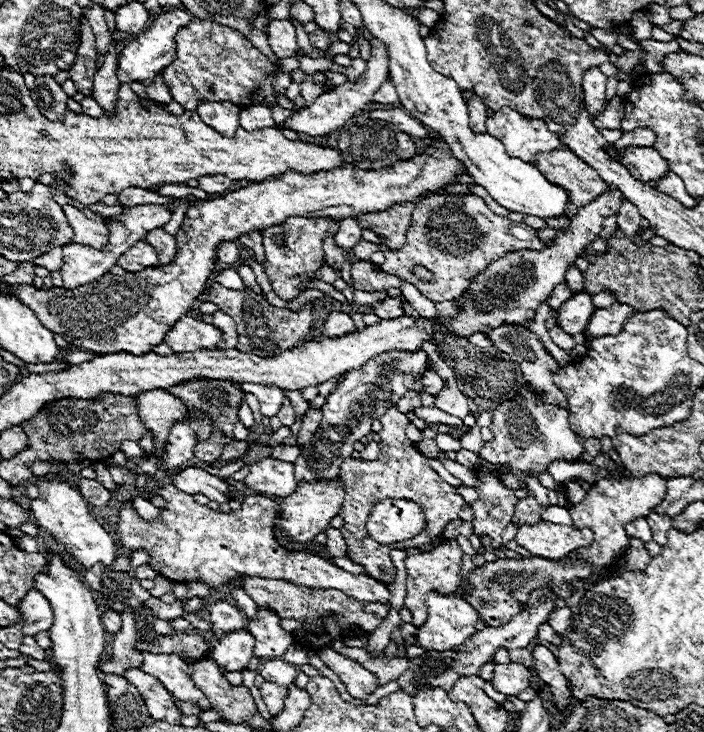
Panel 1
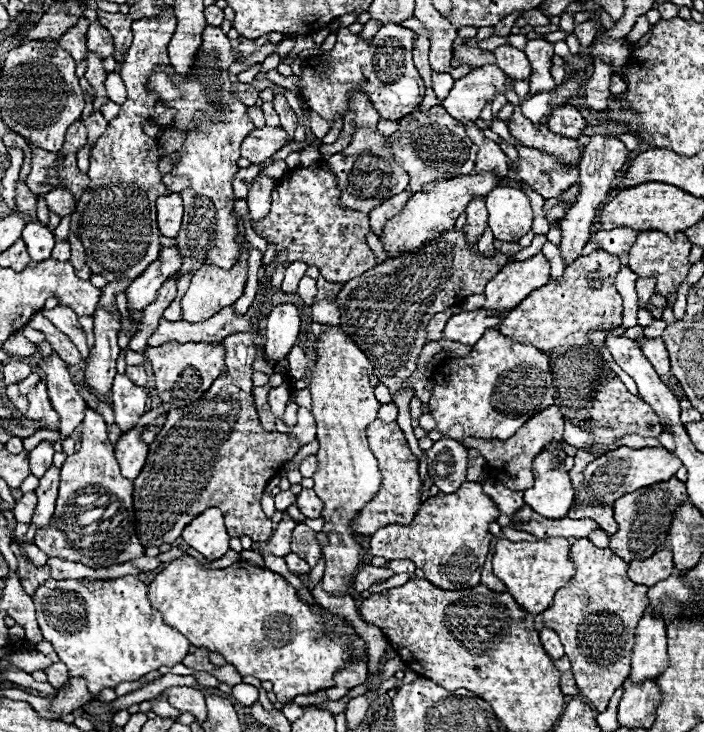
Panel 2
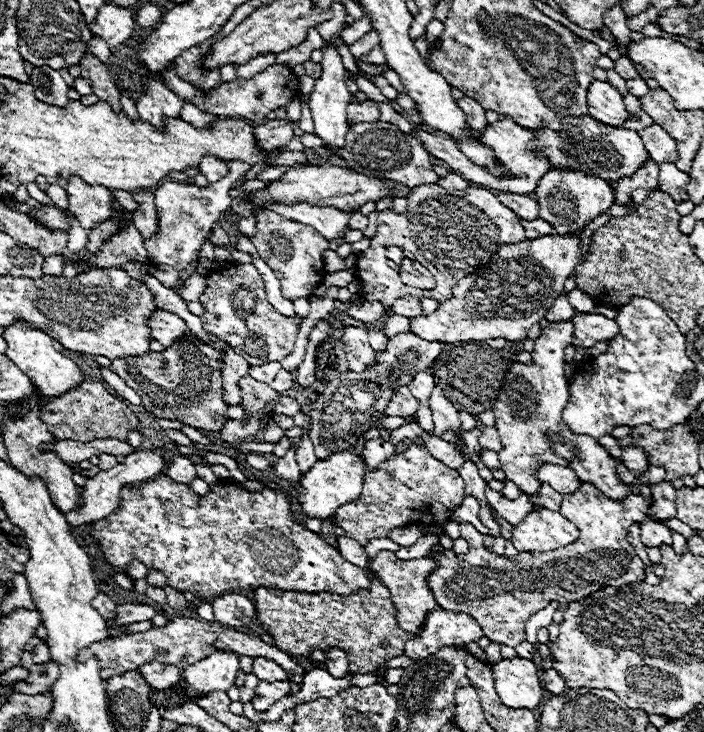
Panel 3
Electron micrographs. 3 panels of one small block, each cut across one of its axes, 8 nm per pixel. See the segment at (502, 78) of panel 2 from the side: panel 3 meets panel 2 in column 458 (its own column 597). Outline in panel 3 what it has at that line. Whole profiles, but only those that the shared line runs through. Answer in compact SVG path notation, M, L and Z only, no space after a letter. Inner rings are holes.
M596 78L592 80L588 88L588 108L594 120L608 124L608 126L620 126L628 118L624 100L616 92L616 88Z

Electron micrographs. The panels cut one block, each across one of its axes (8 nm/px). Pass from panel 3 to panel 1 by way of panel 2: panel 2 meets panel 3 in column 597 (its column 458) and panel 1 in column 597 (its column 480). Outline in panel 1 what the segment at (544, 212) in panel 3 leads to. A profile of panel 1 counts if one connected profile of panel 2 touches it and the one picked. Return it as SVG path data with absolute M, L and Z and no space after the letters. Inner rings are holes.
M568 146L552 152L540 152L534 166L554 184L568 190L570 210L586 206L596 196L608 190L608 184L592 170L584 160L580 160Z

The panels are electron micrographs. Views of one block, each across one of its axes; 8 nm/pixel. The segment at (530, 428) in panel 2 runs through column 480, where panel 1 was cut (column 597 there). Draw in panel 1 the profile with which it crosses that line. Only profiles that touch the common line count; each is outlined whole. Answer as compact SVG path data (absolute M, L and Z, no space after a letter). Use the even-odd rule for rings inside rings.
M578 436L578 440L584 444L584 456L578 462L590 464L600 454L600 440L598 438L582 438L582 436Z

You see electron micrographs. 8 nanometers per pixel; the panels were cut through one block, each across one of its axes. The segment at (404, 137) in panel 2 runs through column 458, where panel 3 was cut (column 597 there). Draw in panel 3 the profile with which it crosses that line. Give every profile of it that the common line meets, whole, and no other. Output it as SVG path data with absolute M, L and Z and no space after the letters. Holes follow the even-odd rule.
M568 116L568 120L564 120L564 132L536 130L536 136L540 136L540 152L548 156L550 168L576 168L600 176L602 180L632 176L650 158L638 132L612 128L612 134L608 134L604 128L610 126L600 124L592 116L580 116L580 120L576 120L576 116Z

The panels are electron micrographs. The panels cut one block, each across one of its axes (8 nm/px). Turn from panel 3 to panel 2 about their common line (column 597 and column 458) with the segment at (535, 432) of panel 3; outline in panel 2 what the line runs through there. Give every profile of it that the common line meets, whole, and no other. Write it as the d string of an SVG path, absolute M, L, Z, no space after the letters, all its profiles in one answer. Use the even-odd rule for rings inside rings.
M442 438L428 450L428 474L444 492L456 492L466 480L468 448L454 438Z

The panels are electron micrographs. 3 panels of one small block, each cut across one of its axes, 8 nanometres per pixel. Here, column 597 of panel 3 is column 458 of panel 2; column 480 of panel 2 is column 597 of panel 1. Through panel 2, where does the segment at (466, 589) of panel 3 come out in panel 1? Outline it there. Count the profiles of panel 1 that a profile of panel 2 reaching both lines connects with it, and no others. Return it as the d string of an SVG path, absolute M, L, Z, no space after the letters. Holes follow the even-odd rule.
M648 474L648 476L628 476L624 480L620 478L602 478L598 484L594 484L592 490L588 490L586 498L569 510L573 524L576 528L587 527L595 534L592 546L580 548L566 560L546 560L540 556L522 558L522 560L496 560L486 562L484 568L472 580L472 594L466 596L466 600L476 608L480 614L480 620L484 620L488 626L504 626L508 624L516 614L520 614L528 602L528 594L540 586L550 586L556 598L570 598L570 590L564 586L568 580L584 578L590 574L596 574L600 568L614 564L618 554L628 548L628 538L624 532L624 524L636 520L638 516L648 516L650 510L654 510L668 492L668 478Z

